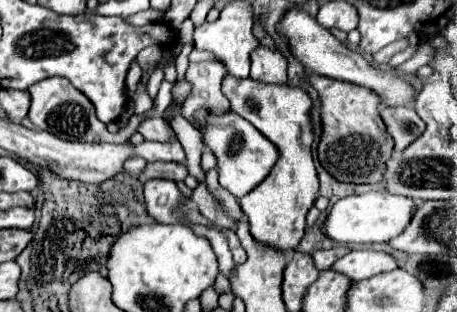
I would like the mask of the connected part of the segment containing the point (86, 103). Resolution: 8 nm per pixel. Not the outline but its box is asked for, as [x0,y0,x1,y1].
[27,78,155,144]

